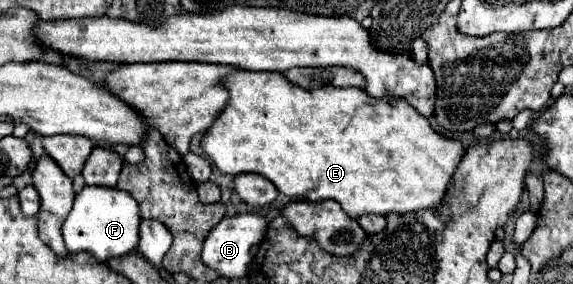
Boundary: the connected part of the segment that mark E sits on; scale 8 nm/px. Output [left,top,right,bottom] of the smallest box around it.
[201,71,465,219]

